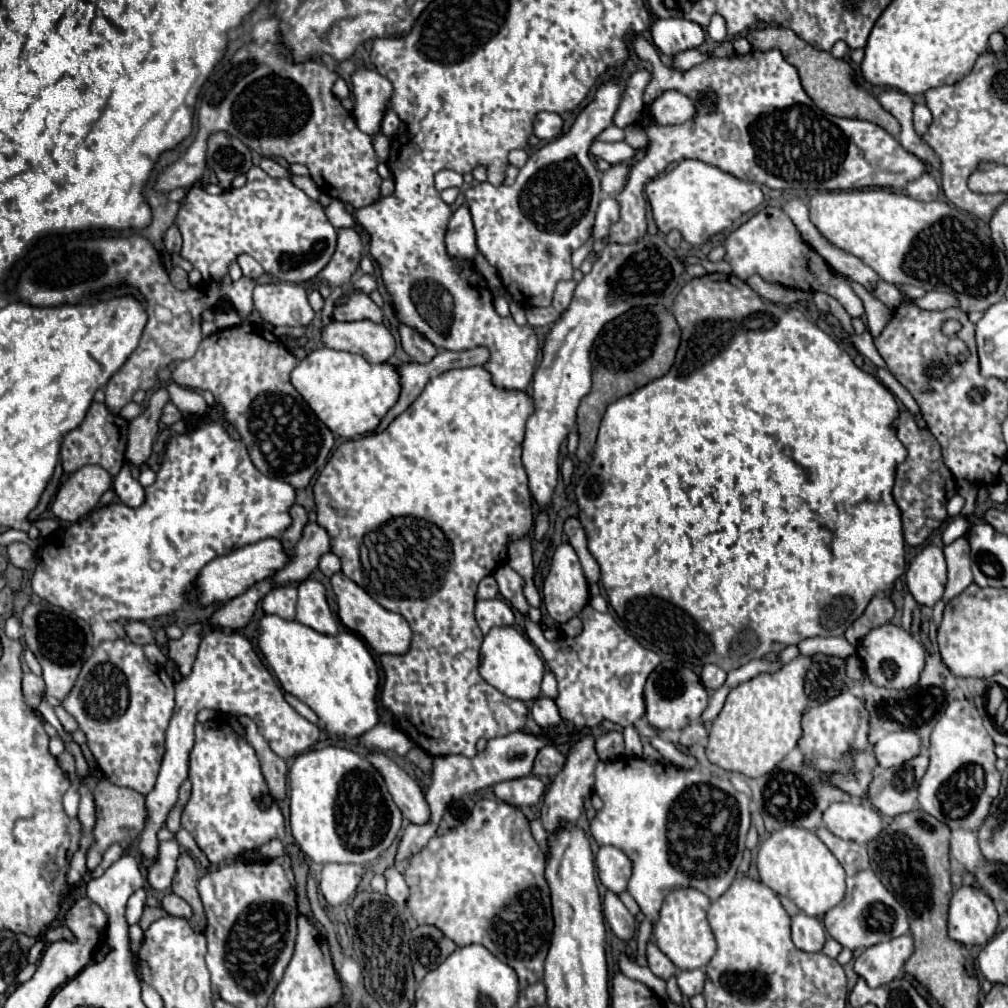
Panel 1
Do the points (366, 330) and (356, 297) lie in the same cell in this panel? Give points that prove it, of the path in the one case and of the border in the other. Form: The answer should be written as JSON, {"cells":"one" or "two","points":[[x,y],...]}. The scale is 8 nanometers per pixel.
{"cells":"two","points":[[333,319],[341,322],[352,322],[367,319],[372,320],[373,322],[375,322],[375,324],[382,323]]}

